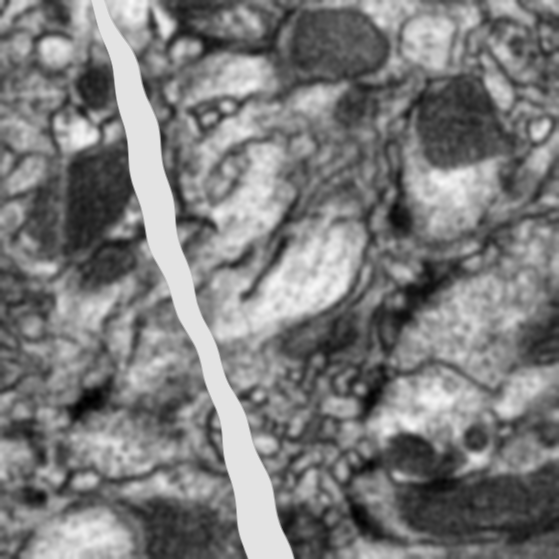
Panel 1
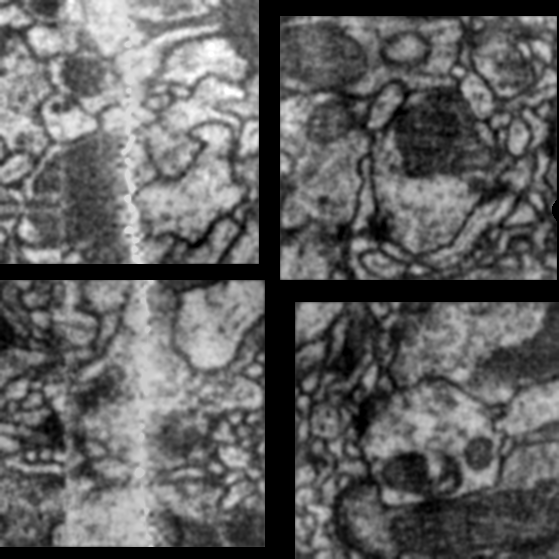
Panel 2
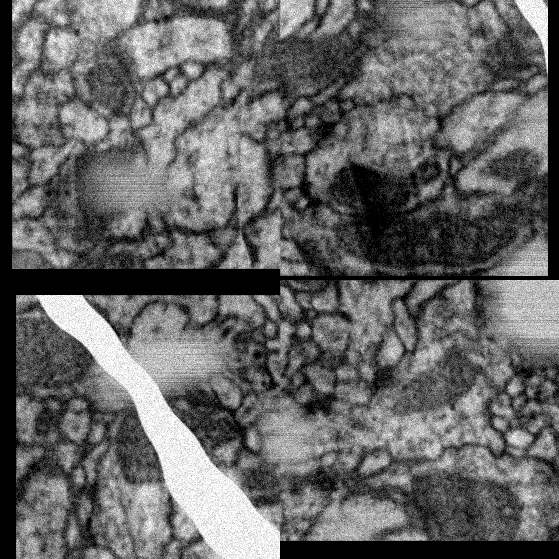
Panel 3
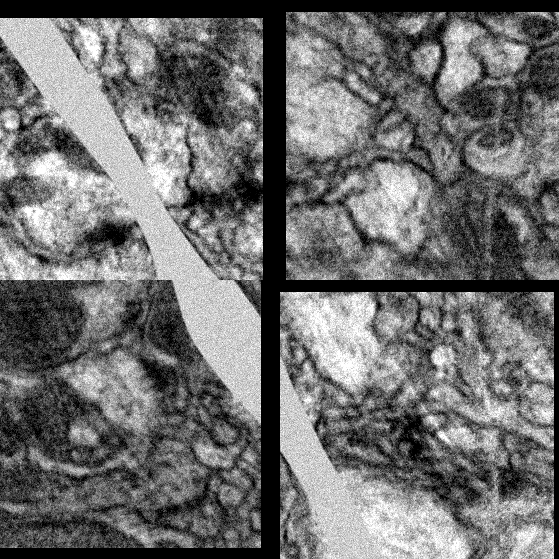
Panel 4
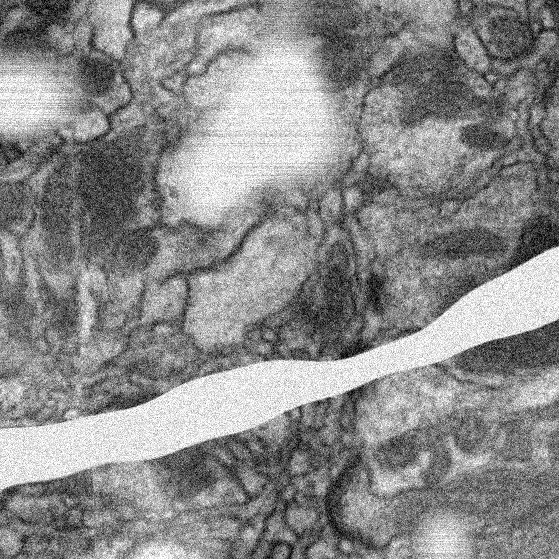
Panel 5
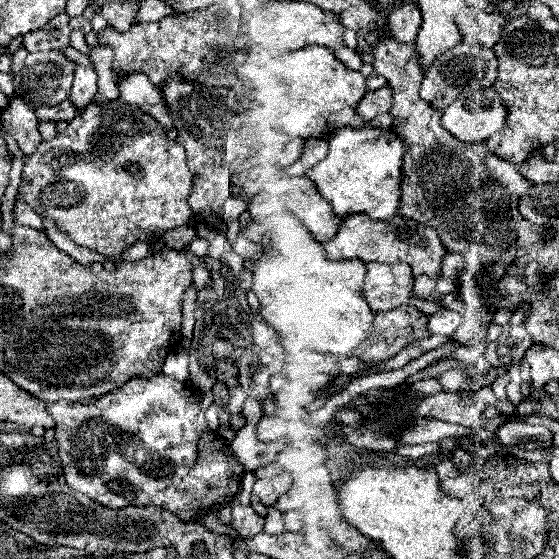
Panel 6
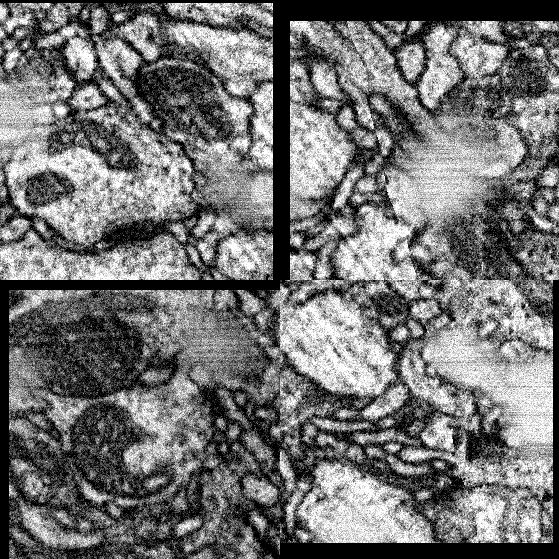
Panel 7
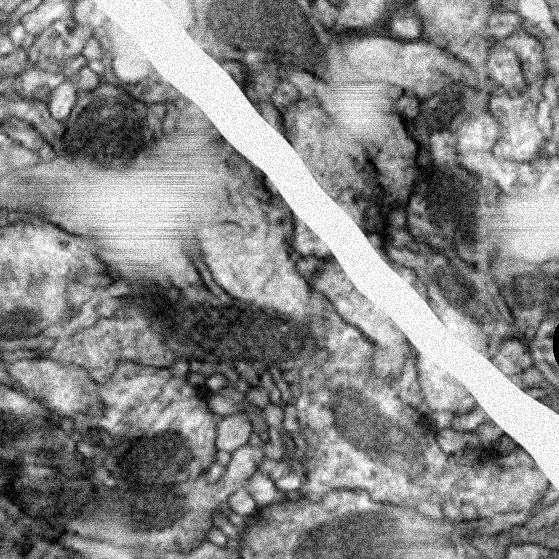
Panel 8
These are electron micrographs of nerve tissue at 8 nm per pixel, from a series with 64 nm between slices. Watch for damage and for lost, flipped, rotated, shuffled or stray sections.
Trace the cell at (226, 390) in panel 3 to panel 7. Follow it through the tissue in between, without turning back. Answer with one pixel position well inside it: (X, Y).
(80, 55)

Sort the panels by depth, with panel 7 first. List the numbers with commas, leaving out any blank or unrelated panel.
7, 4, 6, 5, 2, 1, 3, 8

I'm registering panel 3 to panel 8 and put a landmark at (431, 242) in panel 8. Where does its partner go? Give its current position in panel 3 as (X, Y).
(122, 233)

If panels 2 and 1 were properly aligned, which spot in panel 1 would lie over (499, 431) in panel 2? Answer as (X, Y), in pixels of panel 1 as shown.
(498, 415)

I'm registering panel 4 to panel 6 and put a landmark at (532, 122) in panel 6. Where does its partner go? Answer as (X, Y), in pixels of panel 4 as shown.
(548, 158)

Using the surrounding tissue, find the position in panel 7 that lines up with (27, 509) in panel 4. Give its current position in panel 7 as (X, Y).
(77, 540)

